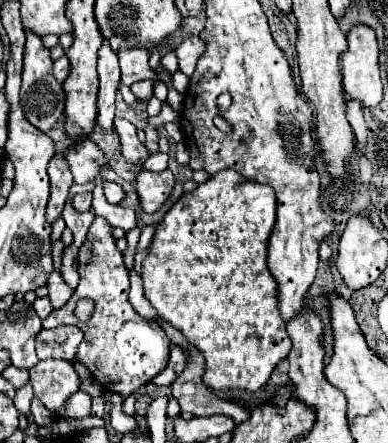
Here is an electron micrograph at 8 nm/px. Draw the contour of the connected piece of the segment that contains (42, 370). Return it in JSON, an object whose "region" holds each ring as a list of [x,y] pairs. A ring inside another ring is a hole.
{"region":[[[47,359],[29,369],[35,397],[53,413],[53,417],[65,417],[67,399],[79,391],[79,377],[69,361]]]}

